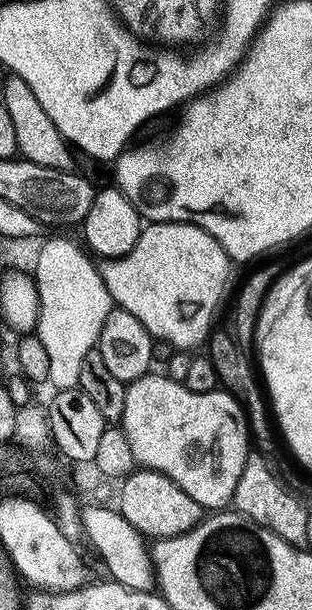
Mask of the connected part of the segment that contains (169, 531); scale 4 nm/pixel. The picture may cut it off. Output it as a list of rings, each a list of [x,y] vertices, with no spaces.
[[[136,468],[119,483],[118,487],[120,487],[118,511],[137,529],[138,533],[148,540],[176,537],[179,534],[188,533],[199,524],[206,514],[204,507],[198,504],[198,500],[190,500],[190,496],[186,496],[186,492],[182,492],[182,488],[178,488],[178,484],[174,484],[174,480],[162,476],[162,472]]]

